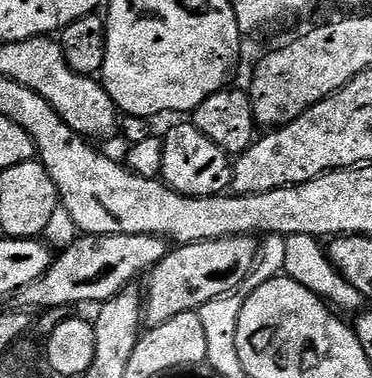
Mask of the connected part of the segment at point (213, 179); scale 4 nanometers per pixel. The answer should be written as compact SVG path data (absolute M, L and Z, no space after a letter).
M191 123L177 125L169 134L164 134L163 163L161 177L177 193L188 197L215 197L224 194L233 180L230 154L224 153L203 131Z

